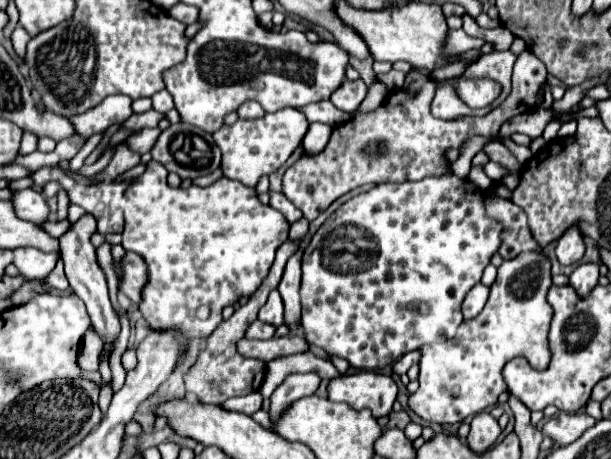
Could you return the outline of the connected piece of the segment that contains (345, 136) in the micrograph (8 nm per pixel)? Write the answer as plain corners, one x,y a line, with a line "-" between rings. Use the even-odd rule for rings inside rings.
524,50
514,66
512,94
496,110
486,116
468,116
460,120
438,120
430,114
430,102
440,86
436,80
428,80
414,96
406,90
392,90
386,100
372,112
358,114
352,120
336,126
330,134
326,148
318,154
302,154
282,178
282,194
302,210
304,218
312,222
342,194
364,186
382,182
406,182
422,180
424,176
448,174
448,160
444,152
448,148
460,148
464,140
472,136
496,136
500,126
536,106
536,96
546,84
544,64
528,50

